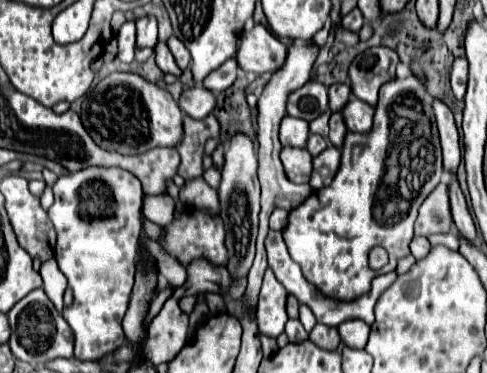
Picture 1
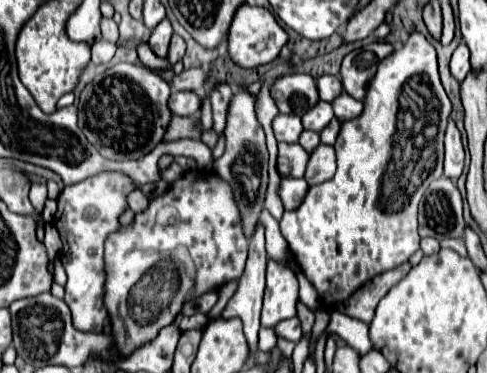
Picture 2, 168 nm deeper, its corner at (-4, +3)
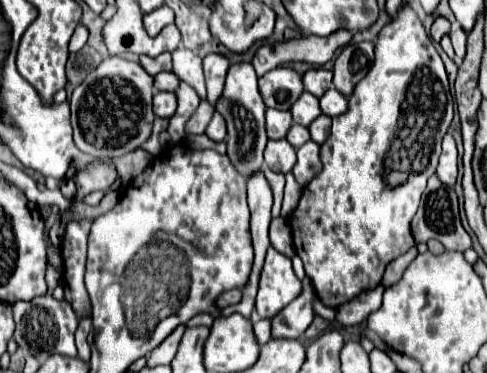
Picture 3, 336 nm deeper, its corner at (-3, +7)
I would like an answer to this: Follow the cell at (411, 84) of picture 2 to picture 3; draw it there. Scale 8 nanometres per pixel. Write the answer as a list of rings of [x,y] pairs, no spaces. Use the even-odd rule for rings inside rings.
[[[410,3],[402,5],[400,11],[398,11],[398,17],[392,19],[390,23],[386,23],[382,27],[382,31],[378,33],[378,39],[374,43],[374,63],[370,67],[370,71],[366,73],[366,77],[356,85],[356,89],[352,91],[352,95],[348,97],[348,111],[334,117],[332,119],[332,133],[330,137],[320,145],[320,161],[322,161],[322,171],[304,187],[302,191],[302,197],[300,197],[300,203],[298,207],[294,209],[294,213],[290,215],[290,227],[292,227],[292,239],[294,239],[294,249],[296,253],[300,255],[300,259],[304,261],[304,269],[306,269],[306,275],[312,279],[312,285],[316,289],[316,295],[318,299],[330,307],[330,309],[336,309],[338,305],[344,305],[348,301],[352,301],[354,297],[358,297],[362,291],[368,291],[368,289],[374,289],[382,275],[384,275],[384,269],[386,265],[396,259],[400,253],[406,253],[412,245],[414,245],[414,237],[410,233],[410,221],[418,209],[418,203],[420,203],[420,197],[426,189],[426,181],[430,179],[430,175],[434,175],[436,171],[436,165],[438,165],[438,157],[440,157],[440,141],[442,137],[446,135],[450,123],[452,123],[452,111],[454,111],[454,101],[452,101],[452,95],[450,95],[450,89],[448,89],[448,77],[446,77],[446,71],[444,71],[444,65],[442,65],[442,59],[432,43],[432,39],[428,37],[428,33],[424,31],[422,27],[422,21],[418,19],[416,11],[410,7]]]

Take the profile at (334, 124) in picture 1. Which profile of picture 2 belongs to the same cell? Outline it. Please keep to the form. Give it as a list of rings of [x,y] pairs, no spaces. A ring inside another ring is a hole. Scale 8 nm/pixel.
[[[333,119],[333,121],[321,131],[321,143],[325,143],[325,145],[335,145],[339,131],[341,131],[341,121],[339,121],[339,119]]]

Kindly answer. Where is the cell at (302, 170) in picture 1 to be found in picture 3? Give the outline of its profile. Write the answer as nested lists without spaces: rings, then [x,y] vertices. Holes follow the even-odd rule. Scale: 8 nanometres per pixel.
[[[286,139],[268,141],[264,149],[264,161],[276,173],[290,173],[296,163],[296,149],[288,145]]]

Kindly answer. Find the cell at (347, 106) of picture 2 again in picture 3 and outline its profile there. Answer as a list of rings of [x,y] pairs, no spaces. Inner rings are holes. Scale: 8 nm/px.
[[[330,87],[322,97],[320,97],[320,109],[328,117],[336,117],[348,109],[348,101],[342,93],[338,93],[334,87]]]

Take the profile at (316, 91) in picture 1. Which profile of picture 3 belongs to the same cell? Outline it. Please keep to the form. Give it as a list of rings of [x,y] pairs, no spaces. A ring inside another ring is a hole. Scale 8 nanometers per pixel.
[[[276,67],[258,79],[260,93],[266,107],[274,109],[290,109],[296,97],[304,91],[302,77],[290,67]]]

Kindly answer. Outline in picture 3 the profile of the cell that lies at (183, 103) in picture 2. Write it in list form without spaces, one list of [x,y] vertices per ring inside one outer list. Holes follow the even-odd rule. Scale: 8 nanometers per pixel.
[[[156,93],[152,99],[152,111],[158,117],[172,117],[176,111],[176,95],[174,93]]]

